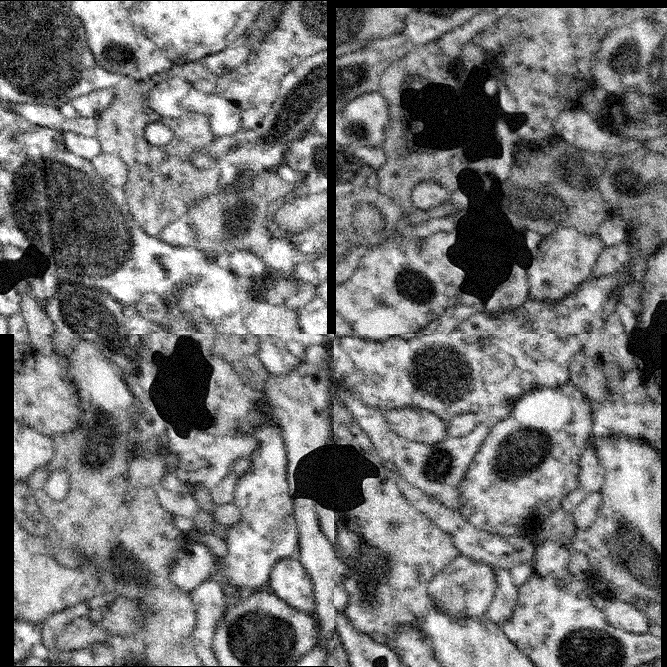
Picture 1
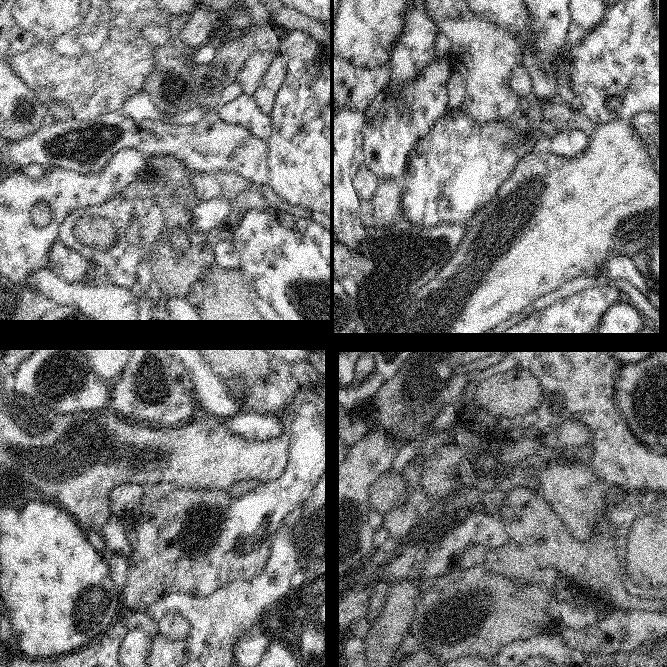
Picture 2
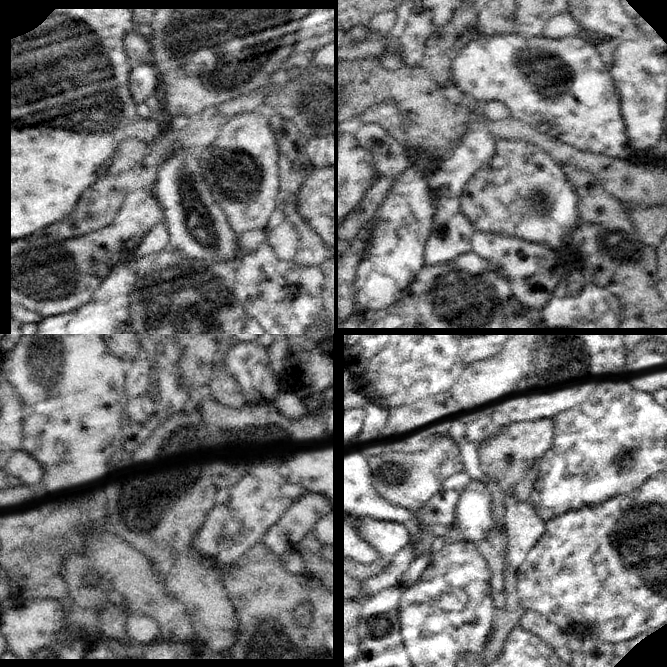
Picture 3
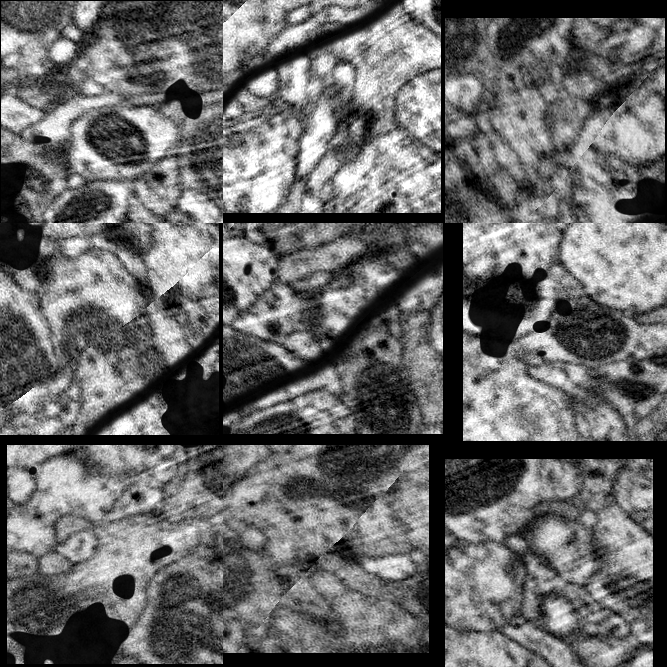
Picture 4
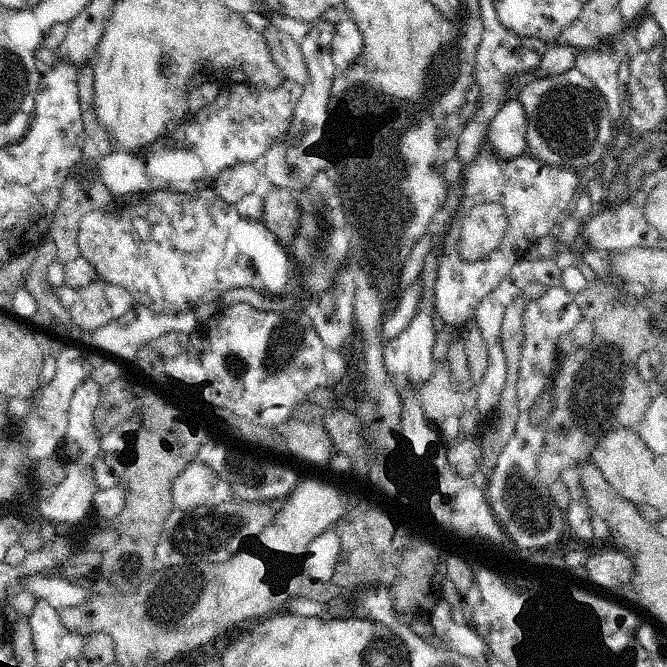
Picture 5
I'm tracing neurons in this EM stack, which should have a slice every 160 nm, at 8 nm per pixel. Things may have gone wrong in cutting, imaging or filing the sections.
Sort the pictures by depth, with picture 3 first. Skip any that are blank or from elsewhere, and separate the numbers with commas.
3, 4, 1, 5, 2

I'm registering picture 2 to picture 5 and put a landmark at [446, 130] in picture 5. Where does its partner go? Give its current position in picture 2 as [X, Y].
[556, 283]

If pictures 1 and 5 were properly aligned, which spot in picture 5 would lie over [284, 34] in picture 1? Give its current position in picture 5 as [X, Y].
[220, 600]

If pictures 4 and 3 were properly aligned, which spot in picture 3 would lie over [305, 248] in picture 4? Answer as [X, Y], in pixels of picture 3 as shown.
[425, 146]

